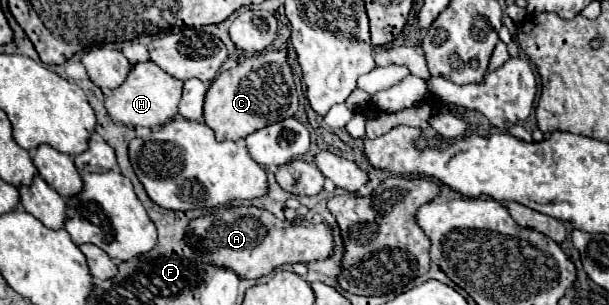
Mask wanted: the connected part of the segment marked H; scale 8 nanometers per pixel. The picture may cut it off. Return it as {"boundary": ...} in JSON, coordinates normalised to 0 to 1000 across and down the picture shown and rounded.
{"boundary":[[[251,200],[225,207],[212,233],[209,259],[182,305],[172,311],[172,351],[176,377],[199,410],[215,416],[255,416],[271,410],[291,377],[291,344],[297,325],[300,266],[274,246],[268,226],[261,226]]]}

